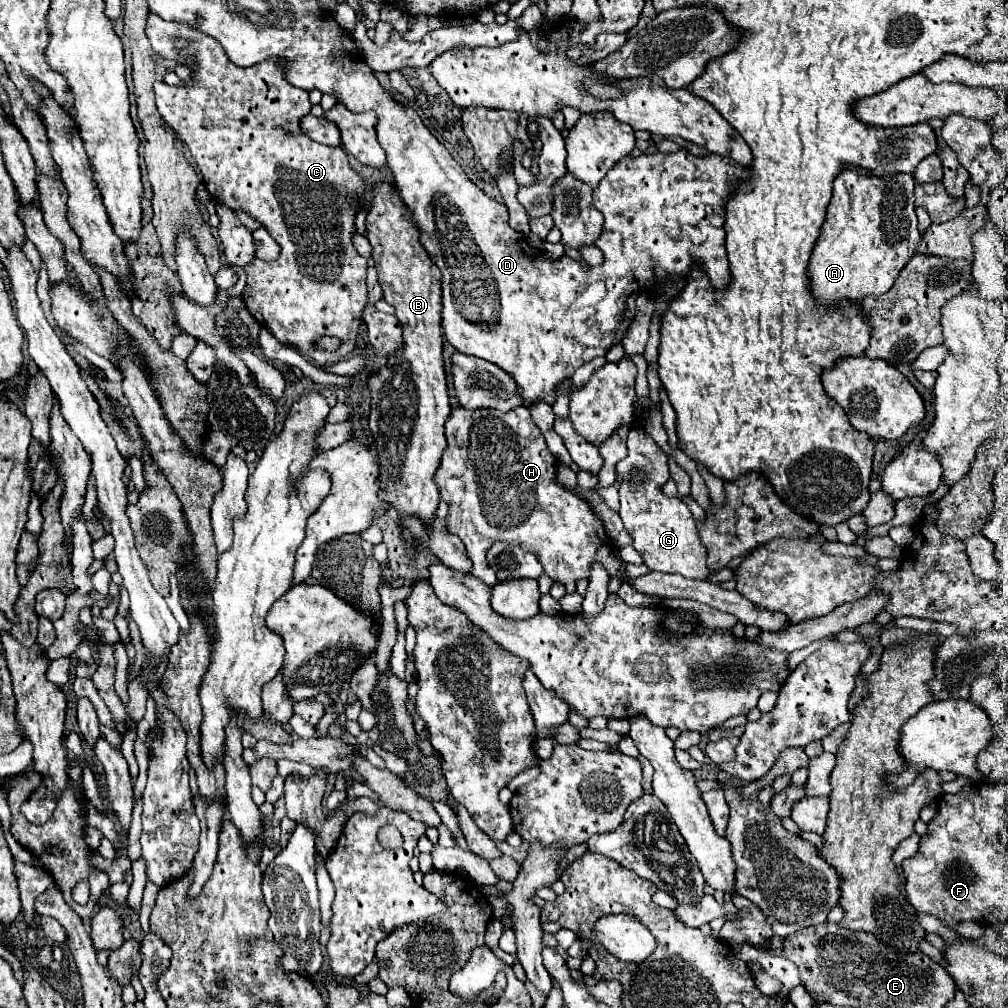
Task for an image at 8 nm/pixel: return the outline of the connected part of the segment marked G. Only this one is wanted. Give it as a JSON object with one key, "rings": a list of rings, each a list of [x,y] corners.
{"rings":[[[632,428],[628,434],[628,456],[616,464],[616,472],[622,474],[622,482],[618,484],[618,514],[626,532],[632,536],[634,550],[640,552],[644,564],[656,572],[706,580],[710,572],[704,560],[704,548],[700,548],[700,538],[696,536],[692,512],[684,502],[680,502],[680,498],[668,498],[660,489],[668,480],[664,450],[644,430]]]}

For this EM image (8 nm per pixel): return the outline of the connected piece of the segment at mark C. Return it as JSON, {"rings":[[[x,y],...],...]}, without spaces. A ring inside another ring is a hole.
{"rings":[[[152,12],[148,14],[146,34],[152,49],[161,57],[168,60],[190,58],[196,62],[186,64],[194,74],[192,80],[180,86],[156,84],[154,92],[160,116],[190,148],[212,200],[226,204],[232,210],[250,214],[282,246],[282,252],[274,262],[254,260],[248,268],[244,268],[248,280],[242,298],[248,312],[282,344],[296,344],[304,354],[312,356],[322,366],[338,362],[356,346],[362,310],[368,304],[368,264],[352,244],[352,236],[356,234],[356,208],[352,196],[366,196],[364,180],[350,166],[348,154],[342,146],[322,146],[304,136],[300,130],[300,118],[312,108],[308,92],[292,88],[292,84],[280,76],[280,68],[276,68],[274,60],[268,60],[268,64],[256,64],[252,68],[236,68],[216,40],[184,24],[166,22]],[[174,40],[186,40],[188,44],[178,50]],[[322,336],[338,338],[340,348],[336,352],[318,350],[316,342]]]}

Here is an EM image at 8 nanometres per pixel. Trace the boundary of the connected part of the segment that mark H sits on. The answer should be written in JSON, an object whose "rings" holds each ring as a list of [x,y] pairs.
{"rings":[[[456,406],[446,422],[446,438],[448,448],[444,450],[434,480],[438,484],[440,498],[446,500],[450,506],[446,516],[448,532],[456,534],[464,542],[468,558],[474,564],[472,576],[478,576],[489,587],[497,583],[496,574],[486,561],[486,553],[492,542],[508,542],[520,546],[526,552],[534,552],[534,556],[544,566],[544,572],[554,582],[562,582],[568,594],[576,590],[576,582],[580,578],[588,578],[588,568],[592,560],[600,560],[604,568],[608,568],[610,576],[620,570],[622,560],[614,556],[602,520],[592,512],[588,502],[580,500],[574,492],[568,492],[556,482],[556,458],[548,450],[544,436],[532,422],[530,410],[526,406],[518,406],[510,412],[466,412],[464,408]]]}

